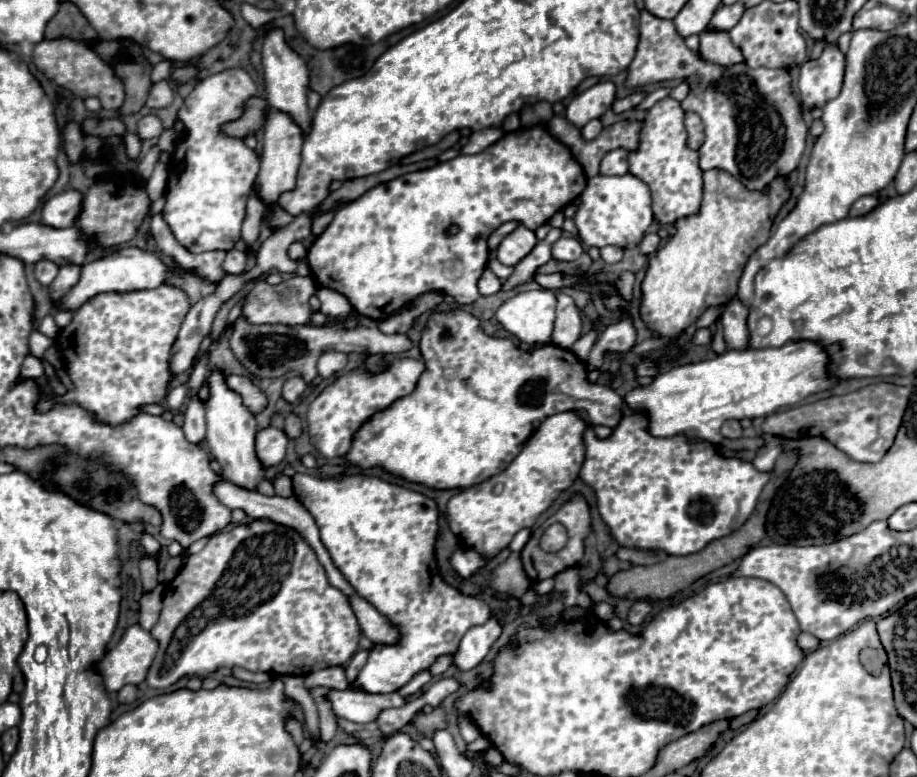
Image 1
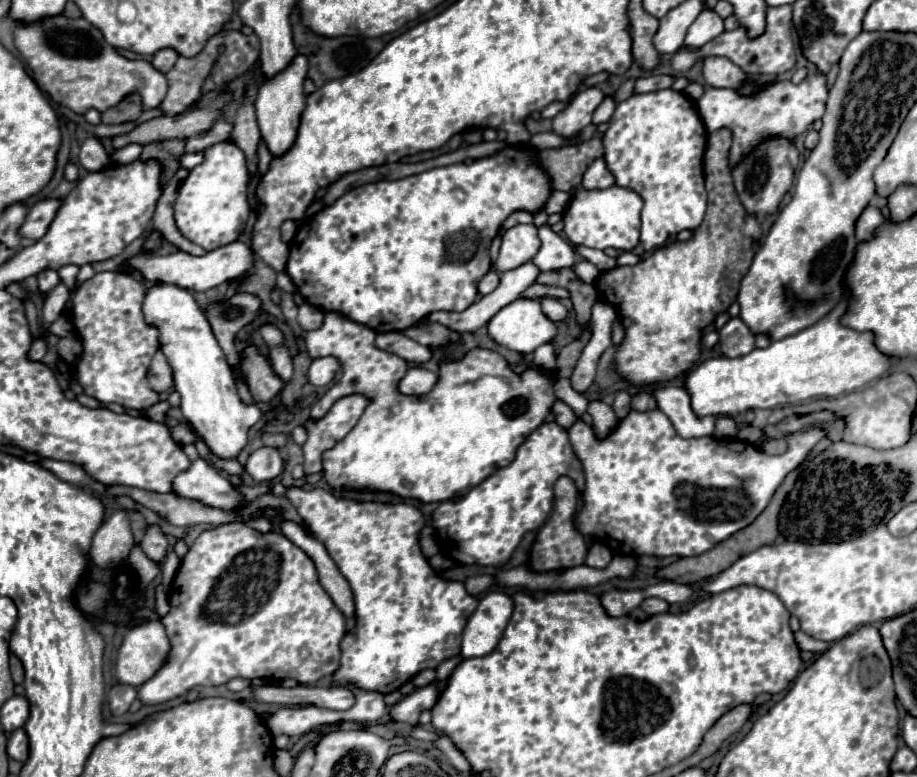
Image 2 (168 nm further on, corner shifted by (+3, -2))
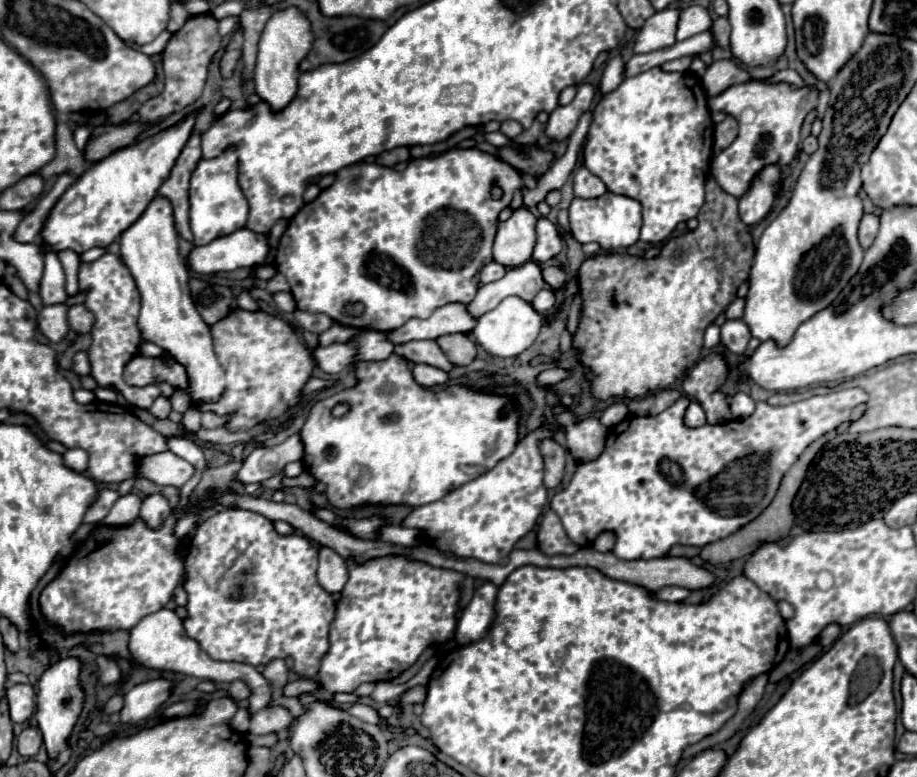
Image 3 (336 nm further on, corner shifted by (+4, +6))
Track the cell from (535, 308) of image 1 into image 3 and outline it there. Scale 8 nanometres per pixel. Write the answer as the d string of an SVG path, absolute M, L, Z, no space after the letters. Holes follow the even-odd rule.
M507 296L497 308L485 312L479 318L477 326L473 328L473 334L487 352L507 358L507 356L517 356L523 350L527 350L535 342L541 330L541 324L543 324L543 314L535 312L535 308L529 302L519 300L519 296Z

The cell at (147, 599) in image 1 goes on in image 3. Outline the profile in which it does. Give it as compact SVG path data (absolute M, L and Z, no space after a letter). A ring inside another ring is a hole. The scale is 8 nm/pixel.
M127 494L127 496L121 496L111 512L103 518L103 526L113 526L113 528L119 528L119 526L131 526L137 516L139 516L139 510L141 510L141 498L137 494Z

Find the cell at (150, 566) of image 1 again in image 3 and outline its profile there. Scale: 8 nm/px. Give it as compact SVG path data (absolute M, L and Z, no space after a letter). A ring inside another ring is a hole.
M153 494L153 496L147 496L143 500L141 520L147 524L147 528L151 528L151 530L161 528L163 526L163 520L167 516L171 516L171 508L169 508L169 502L163 496Z

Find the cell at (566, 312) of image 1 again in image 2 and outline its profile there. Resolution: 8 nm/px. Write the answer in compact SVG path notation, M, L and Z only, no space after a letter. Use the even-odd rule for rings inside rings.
M546 296L546 298L542 298L540 300L540 306L542 306L542 312L552 320L552 322L558 322L558 320L564 320L566 318L566 308L556 300L556 298L550 298L550 296Z

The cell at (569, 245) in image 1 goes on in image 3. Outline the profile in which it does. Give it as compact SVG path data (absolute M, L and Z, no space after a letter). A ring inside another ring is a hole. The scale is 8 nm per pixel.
M541 218L537 222L537 244L533 250L533 262L537 262L537 264L549 262L561 250L563 250L563 240L561 240L557 226L553 222L549 222L547 218Z

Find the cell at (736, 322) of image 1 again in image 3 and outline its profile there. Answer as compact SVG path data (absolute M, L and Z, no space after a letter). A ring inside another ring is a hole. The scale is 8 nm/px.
M725 320L721 326L721 344L733 352L733 354L743 354L747 350L747 344L751 340L751 332L743 320Z

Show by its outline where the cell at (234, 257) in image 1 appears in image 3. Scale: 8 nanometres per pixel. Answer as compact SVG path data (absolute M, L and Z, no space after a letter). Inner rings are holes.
M241 228L233 234L215 238L205 246L193 246L187 256L189 268L197 274L233 272L237 268L251 268L267 256L267 236Z

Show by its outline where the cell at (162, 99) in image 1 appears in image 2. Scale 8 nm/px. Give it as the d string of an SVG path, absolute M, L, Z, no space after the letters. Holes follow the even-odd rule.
M56 14L30 24L14 22L12 36L20 56L30 66L36 84L48 92L56 104L64 106L66 102L66 108L76 114L84 114L90 108L104 112L114 106L116 98L122 100L132 92L142 96L144 110L152 110L162 104L168 92L166 76L156 70L152 62L124 58L104 40L102 32L84 18L72 20L64 14Z

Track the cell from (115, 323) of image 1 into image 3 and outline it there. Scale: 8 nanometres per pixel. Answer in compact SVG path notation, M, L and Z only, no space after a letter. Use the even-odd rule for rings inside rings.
M105 252L99 260L91 264L83 262L79 268L79 292L85 292L83 304L95 316L93 330L91 330L93 342L87 350L91 376L101 388L115 388L117 392L121 392L129 404L145 410L151 408L155 398L161 396L161 390L157 386L135 388L123 380L123 368L127 366L129 360L133 360L139 354L139 346L143 342L141 332L137 328L139 292L129 268L123 264L119 256L109 252Z

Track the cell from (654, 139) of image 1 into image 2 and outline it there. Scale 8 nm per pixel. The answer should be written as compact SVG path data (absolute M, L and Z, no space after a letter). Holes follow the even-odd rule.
M672 88L632 94L616 106L616 112L608 120L608 130L602 136L602 158L616 186L630 188L644 200L640 244L646 252L662 246L672 234L700 226L706 212L702 174L706 134L696 102Z

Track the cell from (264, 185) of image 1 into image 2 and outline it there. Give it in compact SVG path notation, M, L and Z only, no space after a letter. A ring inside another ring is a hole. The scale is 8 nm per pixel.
M296 54L292 62L278 74L264 78L258 98L256 98L256 116L258 116L258 126L262 132L264 142L268 144L268 150L272 156L282 156L296 140L298 124L300 124L300 114L304 110L304 90L302 82L308 72L308 58L304 54Z

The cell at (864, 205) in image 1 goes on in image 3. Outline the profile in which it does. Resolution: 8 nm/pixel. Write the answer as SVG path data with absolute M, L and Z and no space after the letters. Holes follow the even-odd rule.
M865 214L865 216L861 218L861 224L859 224L859 242L861 242L861 246L863 246L865 250L873 244L877 232L879 232L879 216L875 216L875 214Z

